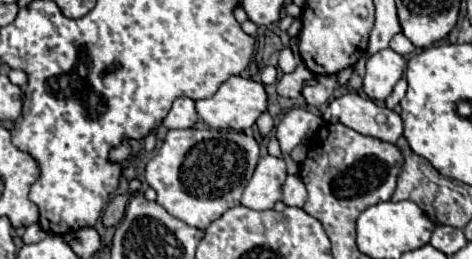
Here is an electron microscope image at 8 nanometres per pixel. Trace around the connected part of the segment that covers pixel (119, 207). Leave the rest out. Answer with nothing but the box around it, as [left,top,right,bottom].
[103,195,127,227]

